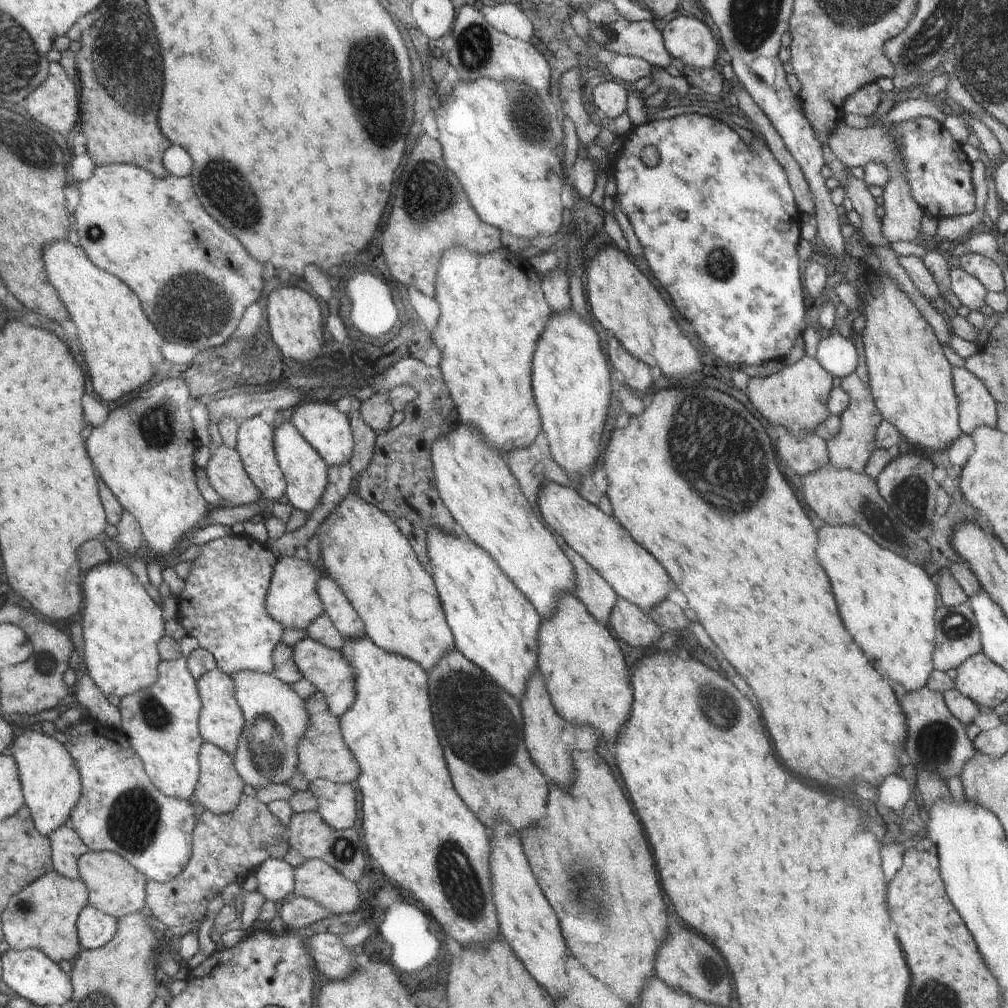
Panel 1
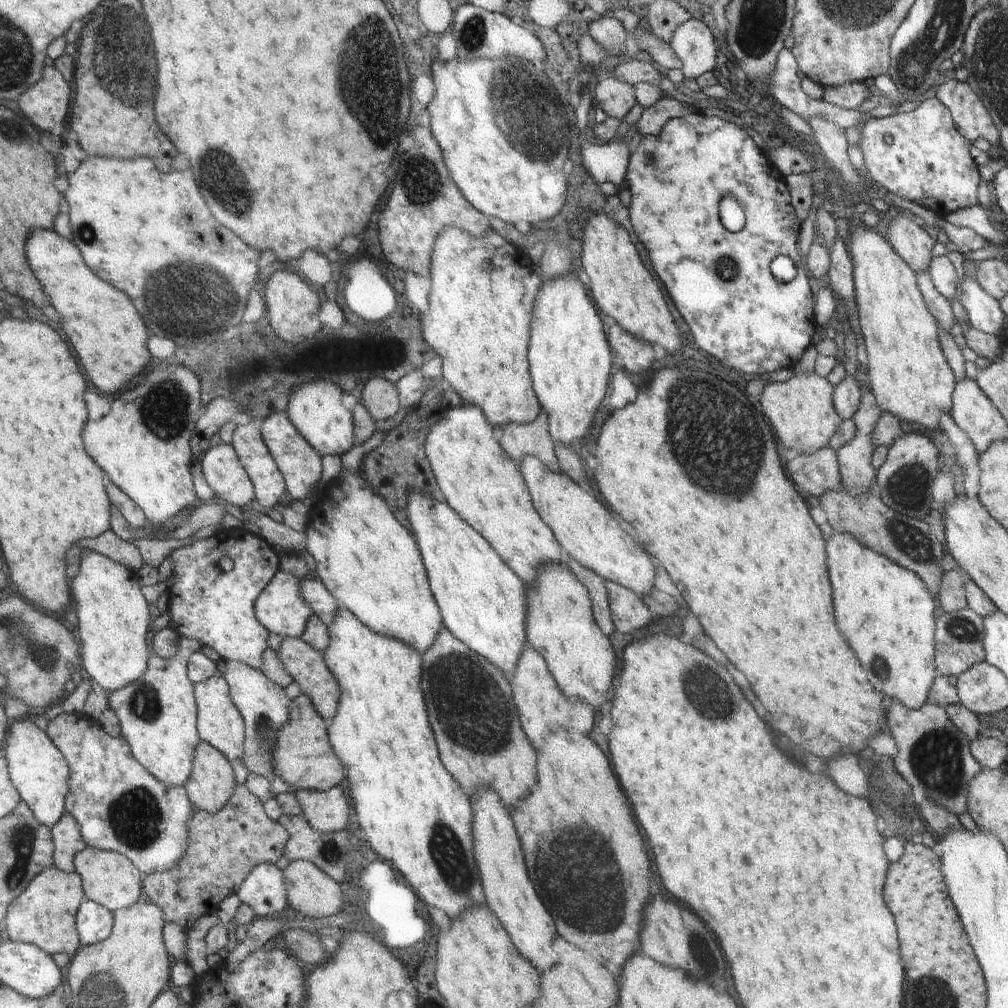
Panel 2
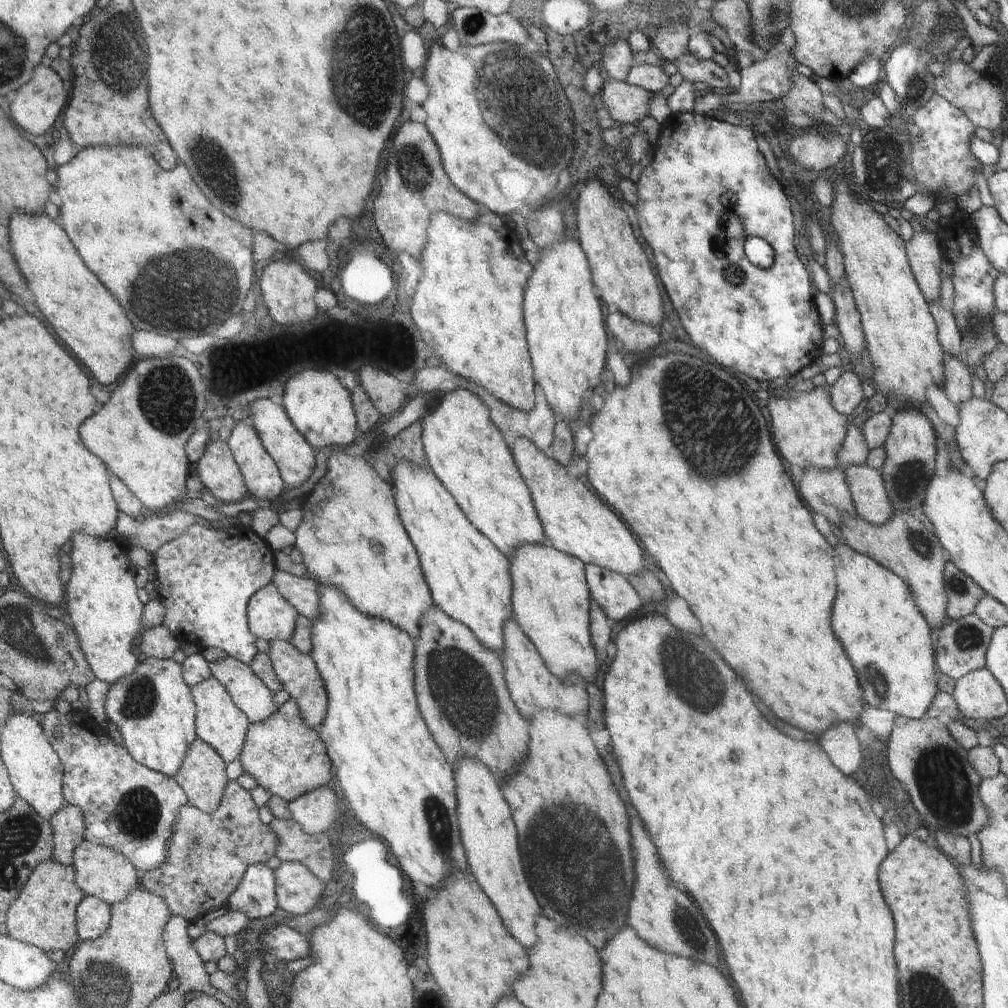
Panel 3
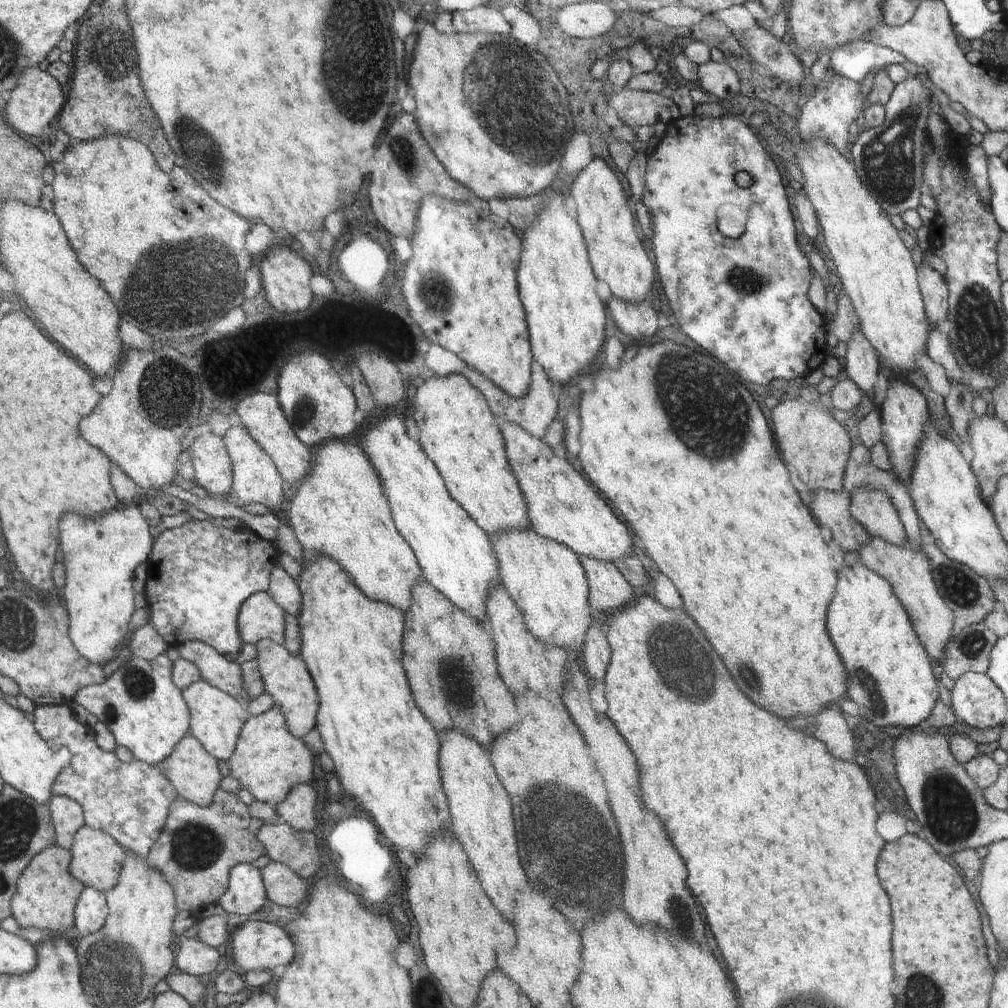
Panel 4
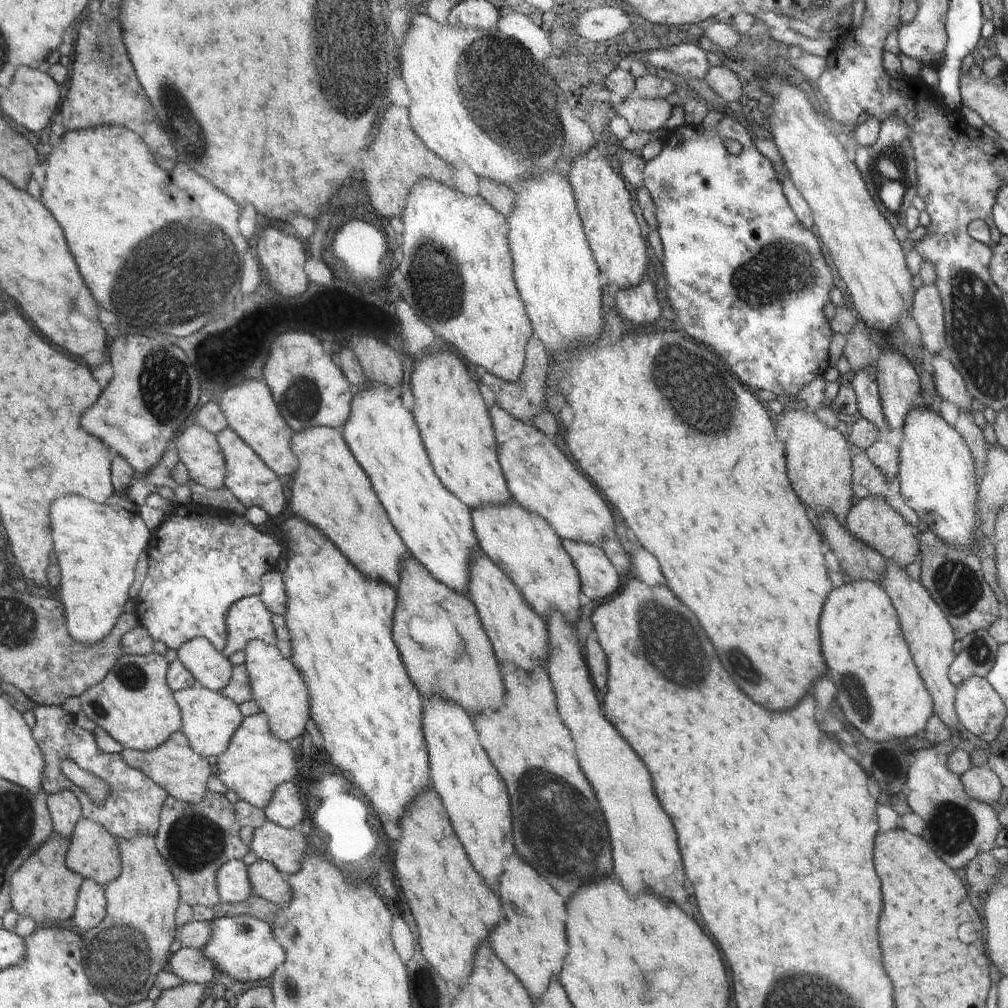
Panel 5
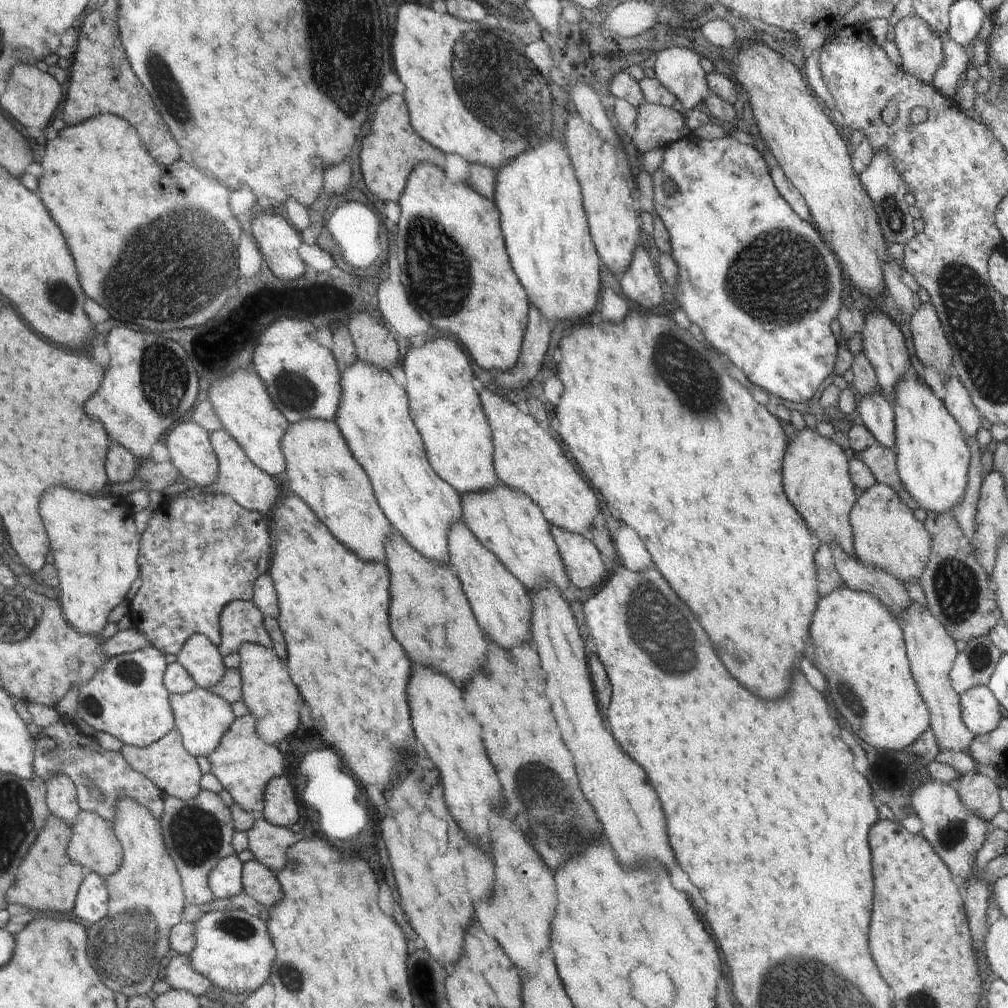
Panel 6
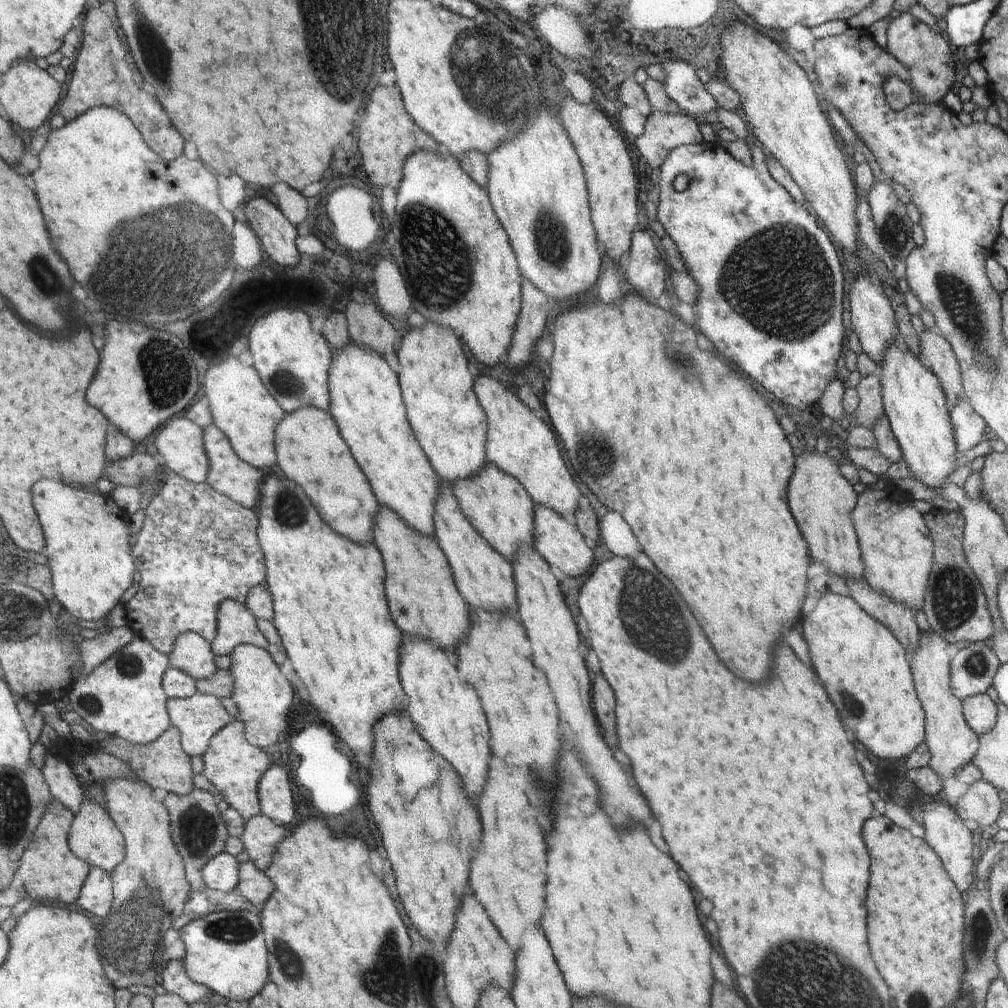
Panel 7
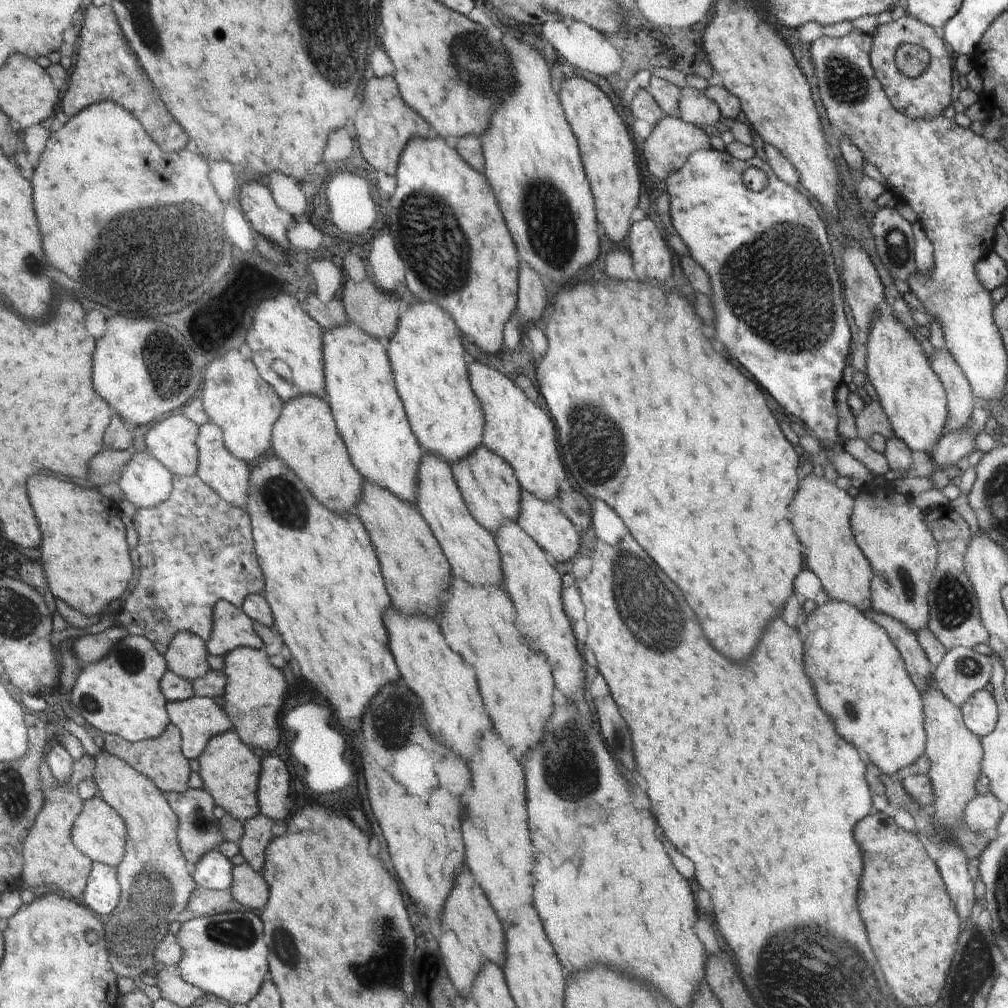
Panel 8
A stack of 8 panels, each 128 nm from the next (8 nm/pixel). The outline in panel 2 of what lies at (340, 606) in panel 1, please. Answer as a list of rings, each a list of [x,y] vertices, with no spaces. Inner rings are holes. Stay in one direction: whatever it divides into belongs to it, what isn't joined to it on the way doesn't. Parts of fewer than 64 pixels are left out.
[[[301,578],[300,592],[306,604],[313,608],[314,615],[318,616],[327,627],[330,626],[340,608],[337,597],[329,591],[329,588],[326,588],[325,584],[322,584],[322,581],[312,578]]]

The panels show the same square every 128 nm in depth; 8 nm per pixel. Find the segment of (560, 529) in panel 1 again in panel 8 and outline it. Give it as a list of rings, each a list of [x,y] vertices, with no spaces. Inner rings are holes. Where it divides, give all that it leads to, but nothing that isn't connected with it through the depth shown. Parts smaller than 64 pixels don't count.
[[[480,361],[470,366],[470,380],[474,380],[474,392],[482,396],[485,414],[484,444],[490,452],[498,454],[513,467],[521,488],[542,500],[558,498],[560,482],[566,478],[566,470],[558,456],[556,430],[542,408],[530,402],[512,380],[502,376],[498,370],[484,366]]]

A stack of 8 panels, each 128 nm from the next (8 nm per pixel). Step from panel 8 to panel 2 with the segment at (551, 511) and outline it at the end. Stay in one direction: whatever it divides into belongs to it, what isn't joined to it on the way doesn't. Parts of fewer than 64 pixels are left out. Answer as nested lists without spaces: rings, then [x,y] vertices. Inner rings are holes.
[[[604,580],[604,586],[608,592],[612,622],[618,632],[632,634],[652,622],[652,614],[648,612],[647,604],[630,588],[624,588],[622,584],[616,584],[612,580]]]

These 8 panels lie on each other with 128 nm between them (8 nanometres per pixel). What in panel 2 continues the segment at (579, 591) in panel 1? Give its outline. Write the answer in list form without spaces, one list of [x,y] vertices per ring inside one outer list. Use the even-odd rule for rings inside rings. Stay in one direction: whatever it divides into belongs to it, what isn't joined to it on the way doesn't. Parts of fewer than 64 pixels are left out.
[[[564,555],[563,560],[570,567],[570,572],[574,574],[588,589],[593,614],[596,617],[598,628],[605,632],[606,636],[611,636],[616,627],[612,622],[610,607],[608,606],[608,592],[604,586],[604,579],[587,566],[582,566],[570,555]]]

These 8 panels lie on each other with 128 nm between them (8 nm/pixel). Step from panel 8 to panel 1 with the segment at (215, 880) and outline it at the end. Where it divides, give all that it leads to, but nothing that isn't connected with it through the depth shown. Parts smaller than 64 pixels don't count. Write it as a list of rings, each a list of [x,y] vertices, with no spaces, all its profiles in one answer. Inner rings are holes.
[[[268,859],[256,870],[256,892],[264,896],[264,900],[279,902],[287,899],[294,891],[294,867],[286,860]]]

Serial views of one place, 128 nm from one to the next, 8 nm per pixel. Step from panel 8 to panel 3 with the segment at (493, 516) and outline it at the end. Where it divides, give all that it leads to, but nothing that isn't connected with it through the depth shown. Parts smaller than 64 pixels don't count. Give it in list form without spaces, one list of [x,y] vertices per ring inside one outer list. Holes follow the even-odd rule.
[[[522,544],[514,550],[510,561],[510,572],[513,579],[513,616],[521,625],[522,632],[536,645],[537,651],[545,659],[545,664],[558,678],[568,678],[570,674],[580,674],[587,682],[593,682],[598,672],[598,653],[594,650],[593,637],[590,636],[592,623],[592,593],[588,577],[585,575],[585,564],[558,549],[543,544]]]

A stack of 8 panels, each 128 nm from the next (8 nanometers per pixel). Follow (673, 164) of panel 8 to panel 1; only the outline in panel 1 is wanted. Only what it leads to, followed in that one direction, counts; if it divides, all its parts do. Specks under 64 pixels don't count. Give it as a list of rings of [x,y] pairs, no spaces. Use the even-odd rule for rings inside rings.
[[[605,81],[600,83],[592,83],[592,98],[593,104],[596,105],[601,115],[608,116],[608,118],[616,118],[620,114],[627,112],[627,100],[628,92],[626,90],[627,85],[623,82],[611,82]]]

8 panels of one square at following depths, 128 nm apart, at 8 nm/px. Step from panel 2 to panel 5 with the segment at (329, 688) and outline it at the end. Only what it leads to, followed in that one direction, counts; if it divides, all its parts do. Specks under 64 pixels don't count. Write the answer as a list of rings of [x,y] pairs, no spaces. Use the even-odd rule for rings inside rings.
[[[254,639],[245,652],[245,664],[249,668],[254,699],[269,716],[274,734],[282,741],[294,742],[294,738],[304,734],[306,724],[310,720],[311,702],[306,680],[297,666],[288,662],[286,656],[282,656],[276,645],[268,645],[265,641]]]

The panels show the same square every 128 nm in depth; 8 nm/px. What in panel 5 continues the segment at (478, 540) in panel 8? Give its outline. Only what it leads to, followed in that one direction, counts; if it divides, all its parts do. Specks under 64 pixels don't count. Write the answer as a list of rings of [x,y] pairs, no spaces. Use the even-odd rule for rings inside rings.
[[[480,547],[474,552],[470,562],[468,596],[477,607],[478,616],[482,614],[482,624],[490,628],[490,640],[494,640],[494,652],[498,652],[498,660],[512,662],[524,668],[526,672],[534,670],[540,662],[548,660],[550,644],[545,619],[530,608],[517,585]]]

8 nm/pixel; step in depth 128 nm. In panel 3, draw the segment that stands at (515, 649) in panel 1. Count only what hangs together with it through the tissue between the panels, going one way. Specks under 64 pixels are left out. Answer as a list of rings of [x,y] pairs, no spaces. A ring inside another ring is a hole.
[[[402,458],[398,460],[392,478],[394,478],[392,484],[397,509],[402,524],[405,525],[406,532],[409,533],[410,540],[417,549],[425,579],[433,595],[433,604],[442,608],[450,618],[466,624],[486,648],[501,654],[502,644],[505,644],[502,630],[506,620],[513,616],[513,579],[508,557],[485,533],[473,525],[461,508],[458,508],[457,501],[429,467],[420,468]]]

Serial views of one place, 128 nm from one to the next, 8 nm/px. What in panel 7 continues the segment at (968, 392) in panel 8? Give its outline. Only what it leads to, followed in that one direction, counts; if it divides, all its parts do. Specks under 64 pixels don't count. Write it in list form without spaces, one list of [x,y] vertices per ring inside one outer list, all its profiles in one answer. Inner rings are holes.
[[[928,327],[919,335],[920,355],[930,364],[930,370],[936,374],[948,398],[948,408],[954,408],[965,398],[962,386],[961,370],[952,352],[952,346],[936,328]]]

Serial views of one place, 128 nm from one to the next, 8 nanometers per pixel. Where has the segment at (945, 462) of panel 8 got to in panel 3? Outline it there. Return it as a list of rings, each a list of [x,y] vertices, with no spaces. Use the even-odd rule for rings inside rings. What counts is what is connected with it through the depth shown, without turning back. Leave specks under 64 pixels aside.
[[[941,299],[932,300],[929,304],[929,311],[932,318],[934,318],[934,322],[936,322],[938,342],[942,346],[942,352],[958,358],[960,353],[963,352],[963,348],[956,319],[954,314],[952,314],[952,310],[946,310],[942,306]]]

